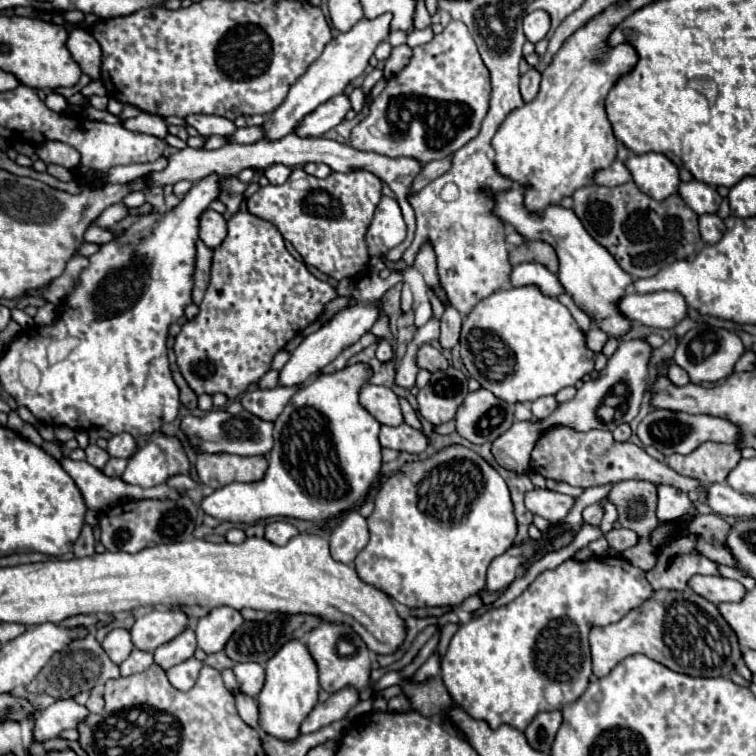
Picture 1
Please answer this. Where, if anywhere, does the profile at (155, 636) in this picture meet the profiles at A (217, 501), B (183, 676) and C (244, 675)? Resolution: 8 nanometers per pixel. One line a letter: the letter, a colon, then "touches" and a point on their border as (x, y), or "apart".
A: apart
B: apart
C: apart

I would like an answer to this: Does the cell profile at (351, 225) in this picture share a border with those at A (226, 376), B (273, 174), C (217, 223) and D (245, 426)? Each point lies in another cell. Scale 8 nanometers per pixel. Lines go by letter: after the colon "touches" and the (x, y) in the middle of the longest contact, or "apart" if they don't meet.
A: touches (268, 222)
B: touches (284, 181)
C: apart
D: apart

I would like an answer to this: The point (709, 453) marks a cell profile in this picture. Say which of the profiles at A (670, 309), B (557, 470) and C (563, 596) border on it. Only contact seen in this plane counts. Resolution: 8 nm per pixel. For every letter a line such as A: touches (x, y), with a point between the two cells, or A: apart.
A: apart
B: touches (681, 474)
C: apart

